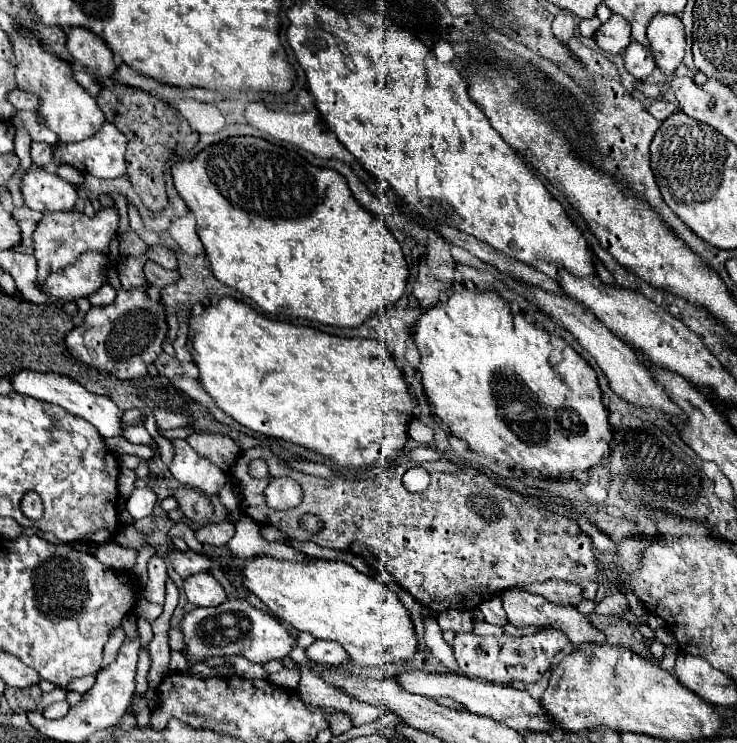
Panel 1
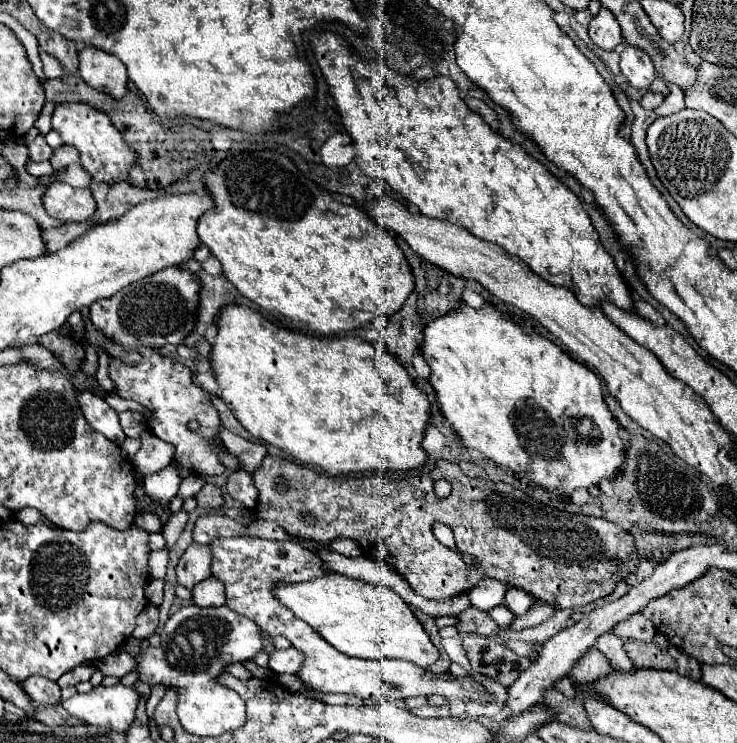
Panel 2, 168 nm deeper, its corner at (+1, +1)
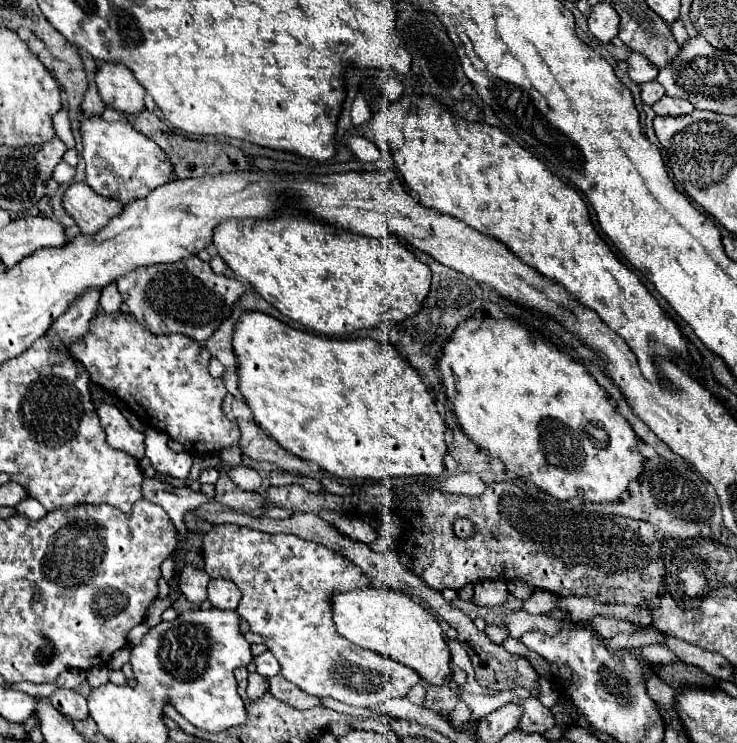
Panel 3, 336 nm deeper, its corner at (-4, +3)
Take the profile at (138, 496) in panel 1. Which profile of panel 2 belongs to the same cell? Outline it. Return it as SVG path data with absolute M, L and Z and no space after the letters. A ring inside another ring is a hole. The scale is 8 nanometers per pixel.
M169 464L167 468L145 476L145 492L159 504L167 504L173 500L181 484L181 476L175 464Z

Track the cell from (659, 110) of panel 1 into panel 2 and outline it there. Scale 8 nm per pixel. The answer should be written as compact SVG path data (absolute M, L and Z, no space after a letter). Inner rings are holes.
M647 90L641 98L641 106L647 108L647 110L655 110L659 104L663 102L663 94L661 92L653 92L653 90Z

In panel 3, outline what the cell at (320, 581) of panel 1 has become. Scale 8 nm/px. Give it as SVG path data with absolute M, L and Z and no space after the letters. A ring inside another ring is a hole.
M366 586L350 592L332 594L330 608L334 626L342 638L350 640L360 648L368 648L418 670L418 674L428 684L444 684L444 678L450 672L450 650L446 646L446 638L440 624L422 604L414 602L406 594Z

